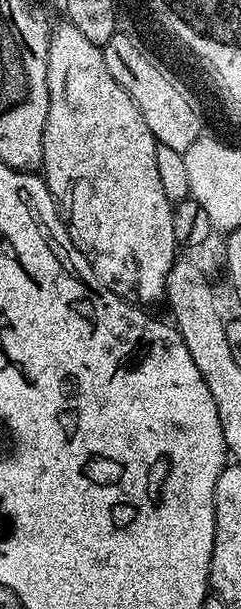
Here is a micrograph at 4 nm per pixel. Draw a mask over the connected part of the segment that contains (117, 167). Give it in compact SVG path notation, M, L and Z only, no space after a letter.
M62 22L52 26L49 41L49 117L43 138L41 178L55 199L73 245L89 261L95 276L125 300L139 305L155 303L166 296L167 278L177 258L173 204L165 197L157 174L159 144L133 97L109 73L102 46L89 41L77 25Z

